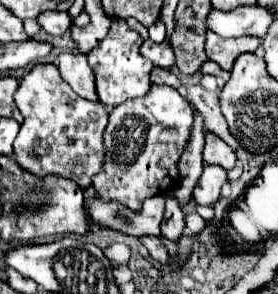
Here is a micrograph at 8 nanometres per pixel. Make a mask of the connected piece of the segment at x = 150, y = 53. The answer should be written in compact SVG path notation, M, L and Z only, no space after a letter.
M149 38L141 44L141 56L151 60L155 66L161 66L161 68L169 68L175 62L175 56L173 56L173 50L171 50L169 42L155 44Z

